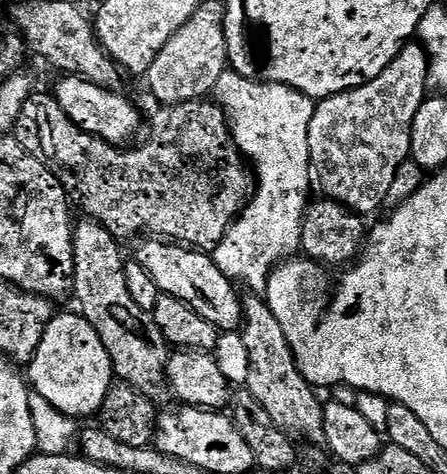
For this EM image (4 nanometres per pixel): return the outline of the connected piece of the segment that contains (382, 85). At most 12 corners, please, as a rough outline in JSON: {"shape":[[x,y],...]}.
{"shape":[[417,44],[375,80],[322,98],[309,185],[380,211],[410,157],[429,57]]}

